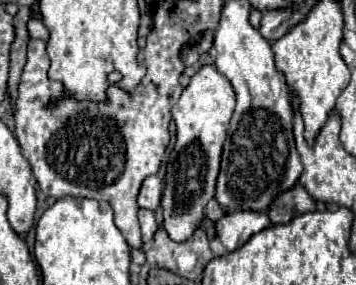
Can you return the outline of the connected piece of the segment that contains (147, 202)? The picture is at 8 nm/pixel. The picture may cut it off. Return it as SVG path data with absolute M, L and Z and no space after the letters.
M149 176L141 186L139 206L151 212L157 212L161 210L161 196L163 196L163 182L157 176Z

